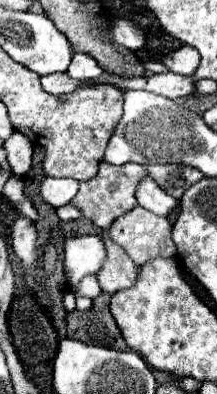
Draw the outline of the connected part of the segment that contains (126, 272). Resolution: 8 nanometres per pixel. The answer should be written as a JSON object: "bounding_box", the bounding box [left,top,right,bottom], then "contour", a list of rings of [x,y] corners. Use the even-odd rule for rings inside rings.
{"bounding_box":[96,239,138,293],"contour":[[[106,239],[106,247],[110,251],[106,267],[102,267],[102,271],[96,275],[100,287],[108,293],[118,293],[132,287],[138,277],[138,265],[112,239]]]}

